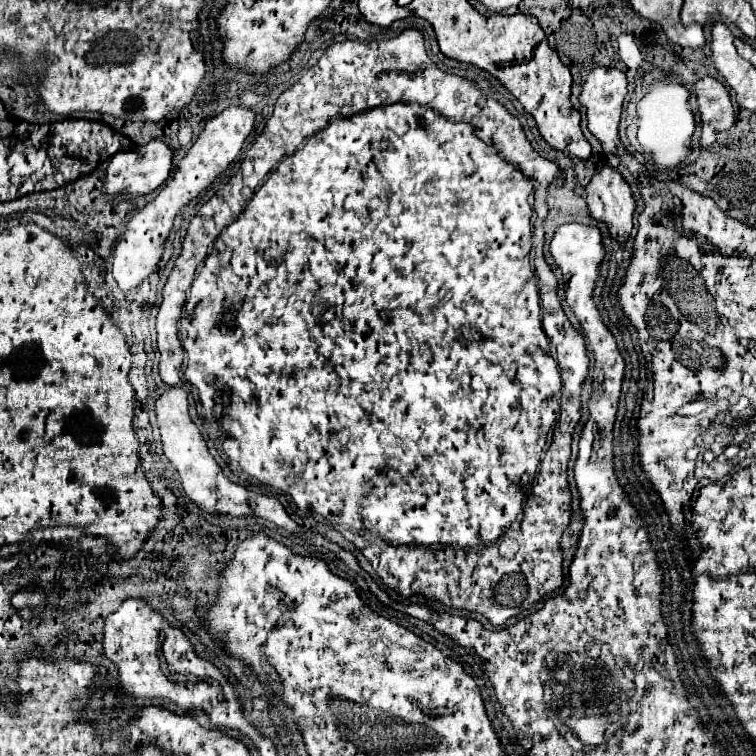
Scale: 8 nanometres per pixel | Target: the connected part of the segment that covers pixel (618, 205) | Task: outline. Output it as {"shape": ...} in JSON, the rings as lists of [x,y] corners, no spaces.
{"shape":[[[601,167],[587,185],[587,205],[591,217],[609,227],[611,239],[625,245],[633,231],[635,199],[625,179],[611,167]]]}

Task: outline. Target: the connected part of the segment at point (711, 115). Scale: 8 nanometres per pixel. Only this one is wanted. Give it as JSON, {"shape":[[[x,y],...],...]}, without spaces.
{"shape":[[[705,77],[695,83],[697,103],[701,119],[711,123],[715,131],[727,131],[735,123],[735,109],[731,105],[731,95],[713,77]]]}

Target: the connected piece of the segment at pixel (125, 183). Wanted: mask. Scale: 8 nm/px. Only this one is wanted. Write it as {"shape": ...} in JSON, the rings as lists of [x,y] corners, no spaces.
{"shape":[[[159,139],[147,143],[145,147],[137,147],[133,151],[119,151],[117,155],[111,157],[111,163],[107,167],[105,175],[105,195],[107,201],[113,201],[113,195],[117,193],[127,193],[127,195],[147,195],[155,191],[161,183],[167,181],[169,171],[173,169],[173,151]]]}

